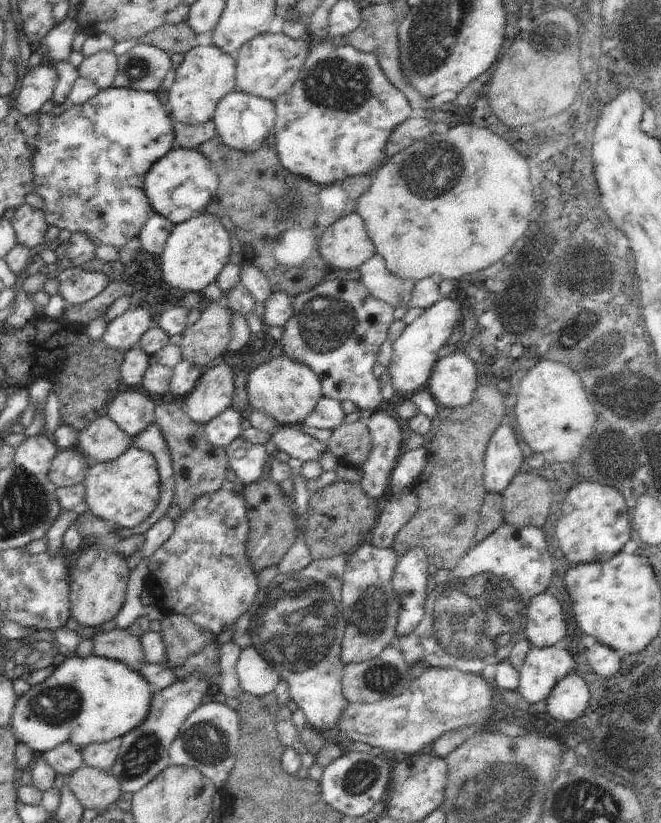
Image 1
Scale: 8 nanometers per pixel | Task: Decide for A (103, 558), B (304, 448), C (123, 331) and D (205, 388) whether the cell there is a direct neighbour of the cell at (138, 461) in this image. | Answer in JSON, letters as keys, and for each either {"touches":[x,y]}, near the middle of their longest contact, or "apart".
{"A":"apart","B":"apart","C":"apart","D":"apart"}

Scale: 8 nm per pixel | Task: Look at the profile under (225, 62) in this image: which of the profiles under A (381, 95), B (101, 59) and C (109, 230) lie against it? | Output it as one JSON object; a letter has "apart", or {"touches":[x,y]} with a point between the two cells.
{"A":"apart","B":"apart","C":{"touches":[169,114]}}

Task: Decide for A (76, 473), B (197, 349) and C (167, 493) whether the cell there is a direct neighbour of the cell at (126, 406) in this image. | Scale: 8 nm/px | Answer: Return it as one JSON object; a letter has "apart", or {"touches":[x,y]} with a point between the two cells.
{"A":"apart","B":"apart","C":{"touches":[142,430]}}

